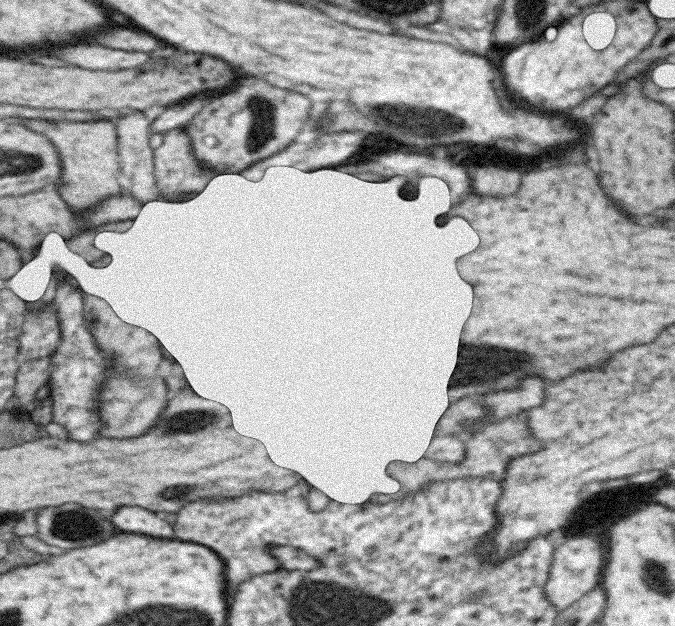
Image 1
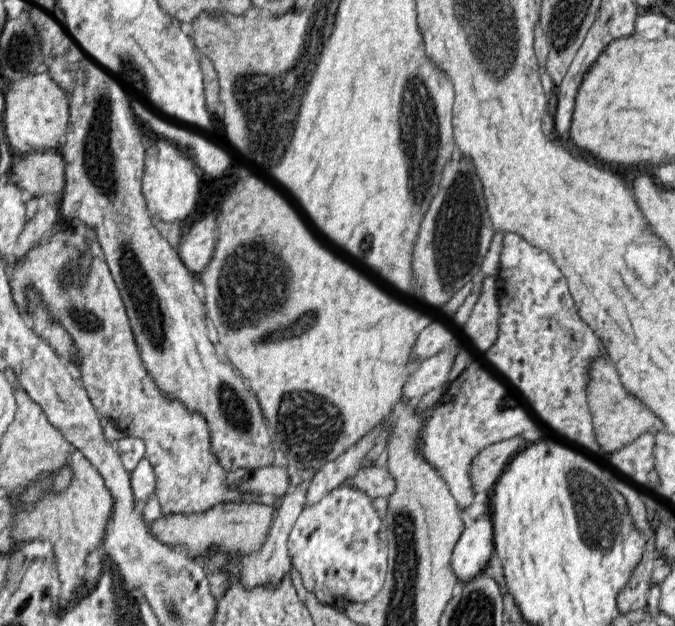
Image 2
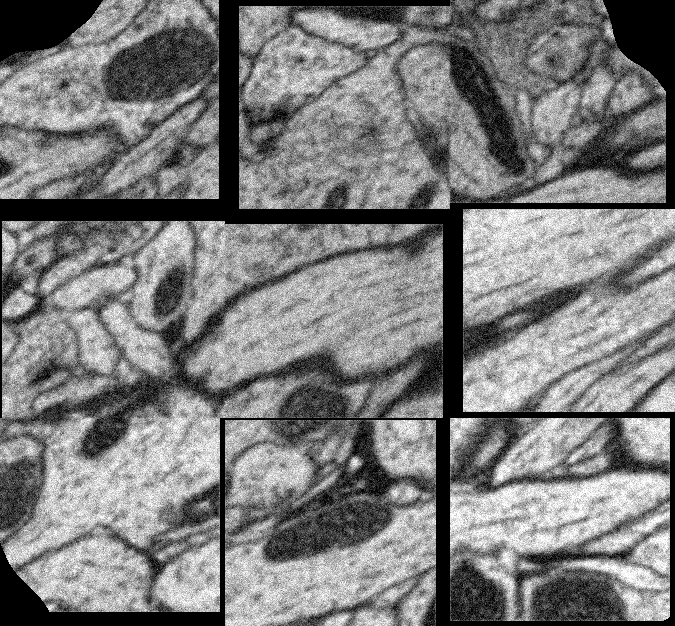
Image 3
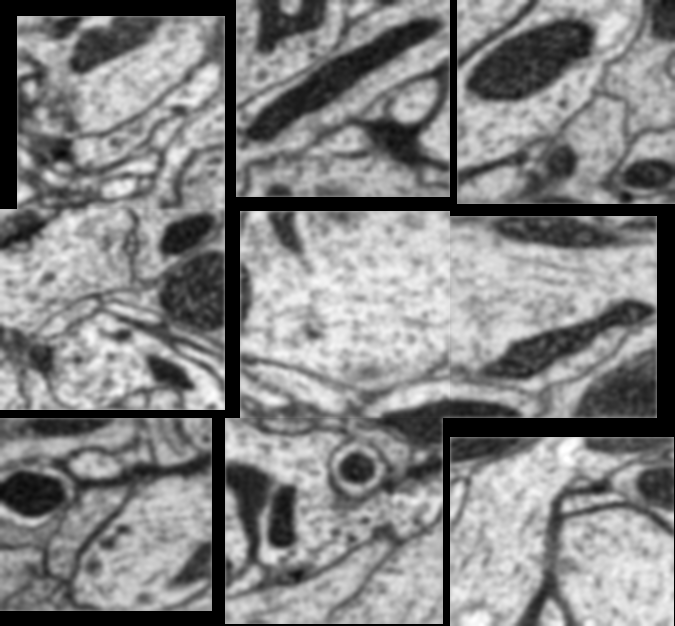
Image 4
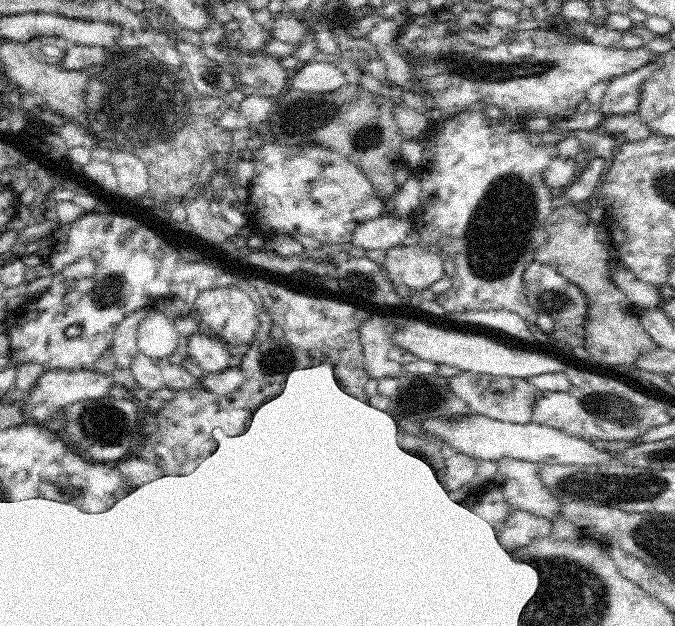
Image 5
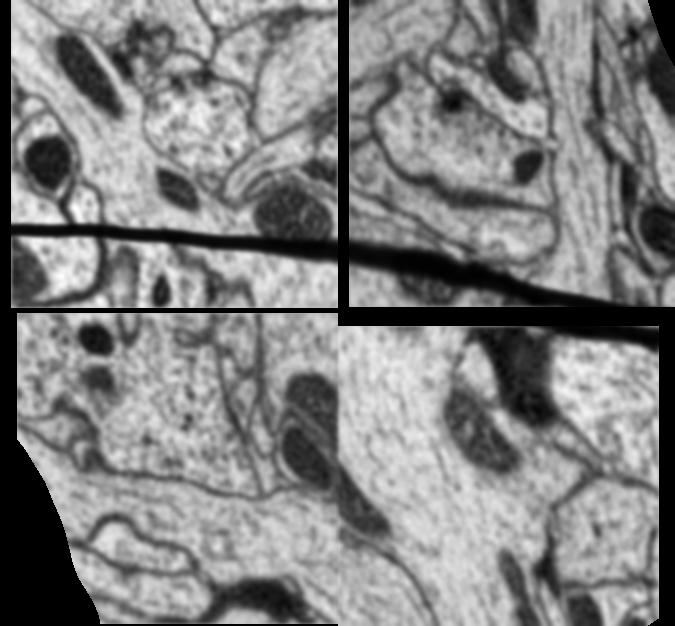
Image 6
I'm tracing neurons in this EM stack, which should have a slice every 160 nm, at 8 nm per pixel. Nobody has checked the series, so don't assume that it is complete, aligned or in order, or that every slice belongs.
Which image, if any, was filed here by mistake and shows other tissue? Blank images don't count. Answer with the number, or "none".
5

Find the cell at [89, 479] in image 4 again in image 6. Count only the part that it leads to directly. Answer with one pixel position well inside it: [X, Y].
[82, 206]

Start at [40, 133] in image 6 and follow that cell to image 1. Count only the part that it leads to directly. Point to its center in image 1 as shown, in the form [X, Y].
[69, 526]

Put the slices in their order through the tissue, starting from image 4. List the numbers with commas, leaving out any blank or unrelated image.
4, 2, 6, 1, 3

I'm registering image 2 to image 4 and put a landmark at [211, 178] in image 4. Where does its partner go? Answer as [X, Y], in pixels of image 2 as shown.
[166, 404]

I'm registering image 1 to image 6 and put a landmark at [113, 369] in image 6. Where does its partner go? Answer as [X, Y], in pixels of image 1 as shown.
[311, 583]

